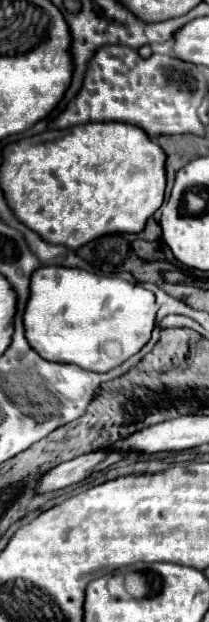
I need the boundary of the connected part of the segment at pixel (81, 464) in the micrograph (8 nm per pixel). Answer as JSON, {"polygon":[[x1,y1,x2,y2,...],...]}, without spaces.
{"polygon":[[95,451,95,453,87,453,87,455,79,455,71,461,65,461,61,465,57,465,55,469,47,471,39,485,37,485,37,493,51,493,63,487,69,487,73,483,83,481,87,475,91,475,93,471,105,469,113,463,121,461,119,453,103,453,103,451]]}

